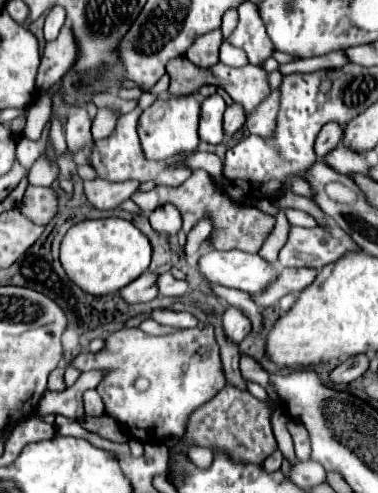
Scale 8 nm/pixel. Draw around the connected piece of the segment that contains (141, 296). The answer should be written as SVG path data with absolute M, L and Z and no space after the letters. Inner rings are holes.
M142 273L136 281L132 281L130 285L126 285L124 289L120 289L120 297L134 305L134 303L146 303L146 301L152 301L156 295L158 295L158 287L154 287L154 281L156 281L156 273Z

